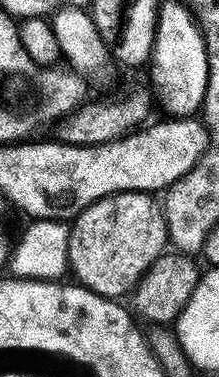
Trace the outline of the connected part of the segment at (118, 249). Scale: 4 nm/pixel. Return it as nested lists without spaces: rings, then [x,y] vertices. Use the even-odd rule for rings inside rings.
[[[122,192],[119,196],[110,196],[106,200],[101,200],[92,205],[86,210],[77,220],[73,221],[70,228],[70,268],[75,272],[77,283],[81,284],[83,288],[91,288],[96,294],[106,296],[109,300],[118,300],[122,296],[129,297],[134,289],[138,287],[142,277],[146,275],[146,271],[152,267],[156,261],[163,256],[168,248],[168,233],[166,230],[166,217],[163,209],[154,205],[155,197],[144,192]]]

